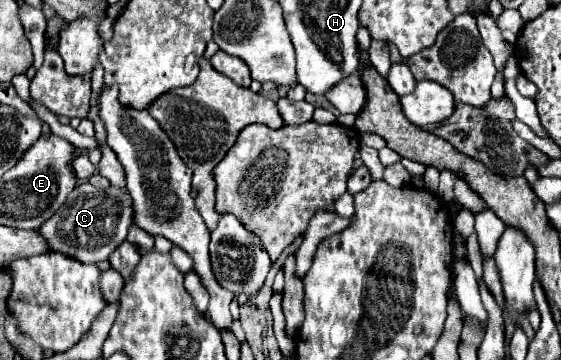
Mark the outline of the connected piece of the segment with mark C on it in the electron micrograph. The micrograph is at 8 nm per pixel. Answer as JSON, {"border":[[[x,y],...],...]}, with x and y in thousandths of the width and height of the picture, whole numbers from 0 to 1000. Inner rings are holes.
{"border":[[[160,506],[139,511],[107,572],[100,600],[89,600],[71,633],[71,656],[86,667],[89,700],[114,700],[150,733],[193,722],[196,700],[207,694],[228,650],[235,622],[235,550],[221,522],[196,517],[189,528],[168,522]]]}

